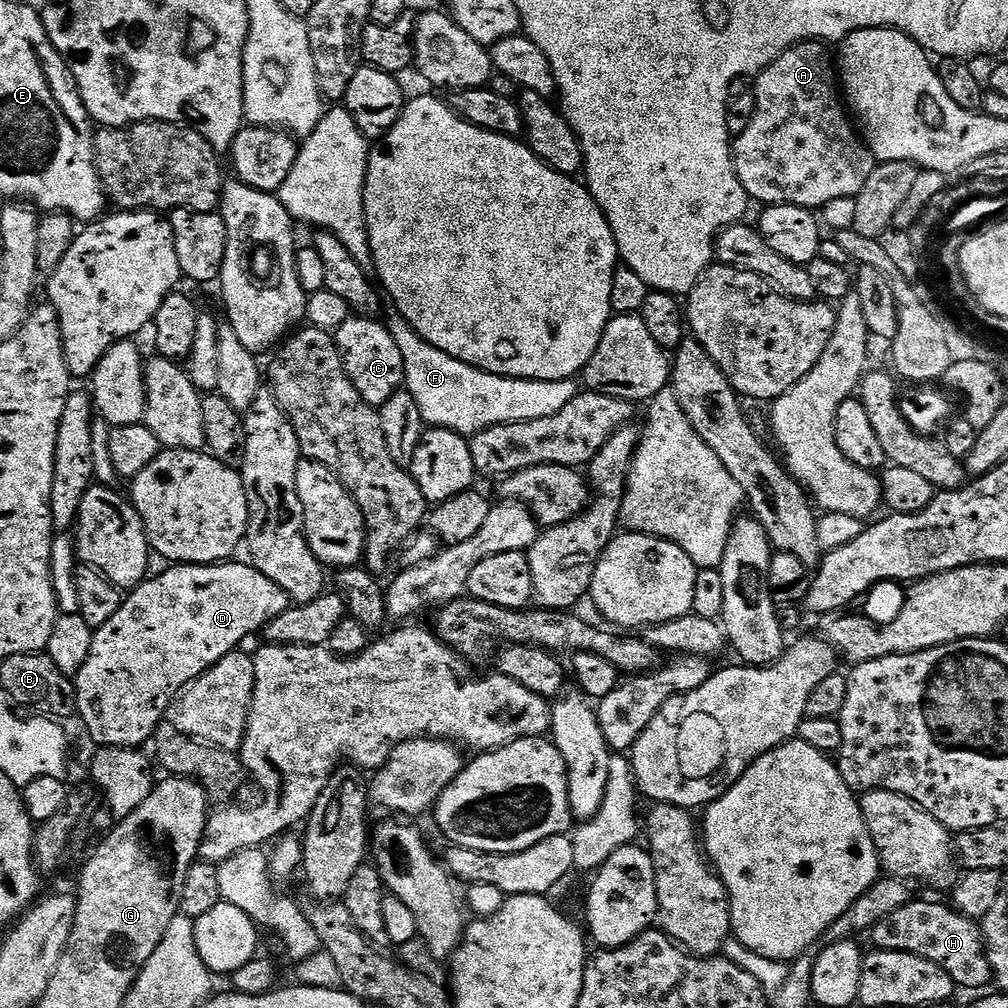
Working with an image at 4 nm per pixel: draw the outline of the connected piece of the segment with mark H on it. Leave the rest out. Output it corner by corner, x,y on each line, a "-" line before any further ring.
913,898
906,906
898,906
898,910
894,910
894,914
886,914
886,918
882,918
882,922
878,922
870,929
871,936
873,942
876,943
873,945
879,951
918,954
918,958
926,958
930,962
942,966
942,970
946,970
946,974
950,974
952,981
961,989
984,988
987,984
993,983
992,967
988,961
988,954
984,950
984,934
981,925
956,911
951,903
935,904
932,900

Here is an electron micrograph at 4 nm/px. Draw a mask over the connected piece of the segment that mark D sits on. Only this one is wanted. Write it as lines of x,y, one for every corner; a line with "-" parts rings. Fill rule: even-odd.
221,562
219,564
172,564
165,570
161,576
153,575
151,578
145,579
143,584
139,584
137,588
131,589
125,595
124,605
118,610
118,614
114,614
114,618
110,618
110,622
106,622
106,626
95,629
92,645
90,646
90,658
86,658
86,666
82,666
82,670
74,677
76,685
76,710
78,720
84,723
84,728
88,731
90,739
96,743
96,746
105,748
140,748
144,743
151,741
156,735
157,726
165,719
168,707
172,705
172,701
188,687
193,684
197,678
206,670
210,670
221,660
237,651
241,647
240,644
247,636
259,633
274,618
278,618
278,614
282,614
288,607
290,601
287,594
282,591
279,586
270,578
266,578
266,574
262,574
257,568
252,567
251,563
236,564
237,562

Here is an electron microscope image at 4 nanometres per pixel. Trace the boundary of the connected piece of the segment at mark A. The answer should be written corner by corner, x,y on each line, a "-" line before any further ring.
805,40
786,49
769,68
755,77
754,122
750,122
746,134
735,137
732,161
746,194
755,203
757,200
760,206
793,204
799,208
819,210
826,202
834,202
834,198
856,197
862,186
866,186
866,178
870,178
876,168
878,161
858,135
842,99
833,53
831,56
824,48
827,47
821,41

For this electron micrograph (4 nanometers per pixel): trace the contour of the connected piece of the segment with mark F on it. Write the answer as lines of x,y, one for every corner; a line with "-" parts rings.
399,314
387,317
386,323
394,334
394,342
398,342
398,350
402,350
406,391
418,402
418,414
422,414
425,425
449,428
471,438
496,424
550,418
578,394
575,379
516,380
512,376
495,376
430,346

